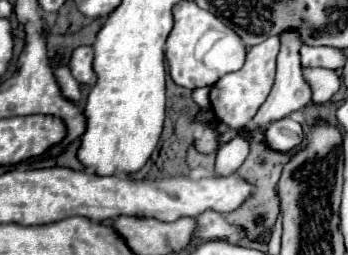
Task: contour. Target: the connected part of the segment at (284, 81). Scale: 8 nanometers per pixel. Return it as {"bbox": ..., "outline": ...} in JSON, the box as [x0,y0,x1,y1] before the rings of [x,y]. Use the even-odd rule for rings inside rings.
{"bbox":[253,29,311,127],"outline":[[[287,29],[287,33],[279,35],[279,41],[281,41],[281,47],[279,47],[279,55],[277,55],[277,77],[275,77],[275,83],[273,83],[273,89],[271,89],[267,101],[259,107],[257,115],[253,117],[255,127],[269,125],[271,121],[289,117],[291,113],[303,109],[311,101],[311,87],[305,83],[303,71],[301,71],[299,49],[301,49],[303,41],[299,41],[299,33],[295,33],[295,29]]]}

